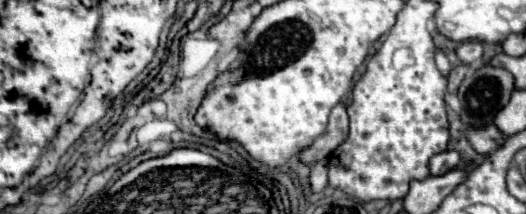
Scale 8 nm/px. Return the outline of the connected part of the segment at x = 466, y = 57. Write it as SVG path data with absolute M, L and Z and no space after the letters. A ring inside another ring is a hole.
M476 40L474 42L464 42L464 44L460 44L456 54L458 54L460 62L464 62L464 64L478 64L482 54L484 54L484 48Z

